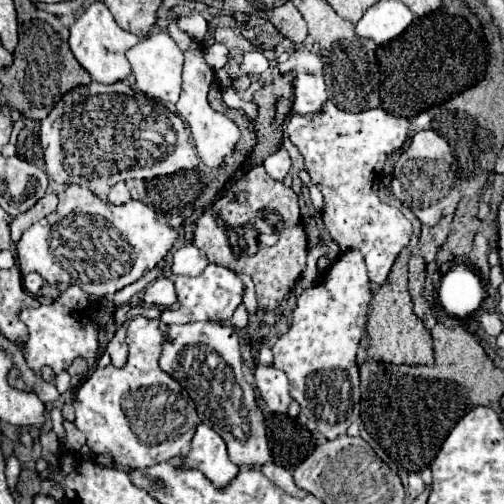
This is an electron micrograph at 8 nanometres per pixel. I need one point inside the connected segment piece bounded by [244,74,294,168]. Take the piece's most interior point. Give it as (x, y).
(274, 101)

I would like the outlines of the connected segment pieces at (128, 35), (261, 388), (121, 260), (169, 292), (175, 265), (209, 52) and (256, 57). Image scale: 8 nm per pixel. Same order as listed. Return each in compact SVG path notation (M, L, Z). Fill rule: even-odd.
M104 2L92 4L72 26L70 26L70 48L80 62L80 66L92 76L92 80L100 84L114 84L118 80L124 80L132 68L126 58L126 50L130 50L134 44L138 44L140 38L132 32L122 30L112 12Z
M256 364L252 366L254 380L260 396L264 398L270 412L284 414L292 402L292 396L288 394L288 378L282 370L274 366Z
M68 186L60 194L58 208L24 232L22 240L16 244L16 252L22 274L38 272L48 284L78 284L86 294L94 298L104 298L106 294L122 290L124 286L136 282L148 270L152 270L164 256L170 254L178 236L178 228L162 224L158 214L138 200L130 200L122 206L112 206L98 200L88 188Z
M160 276L152 284L146 286L142 300L144 300L144 304L156 304L156 306L166 308L166 306L174 304L178 298L176 298L176 290L174 290L172 280L166 276Z
M188 244L184 248L178 248L178 250L172 252L172 266L170 266L172 274L200 276L206 266L208 266L206 254L200 248L192 246L192 244Z
M222 44L204 46L204 56L206 56L206 62L208 62L214 70L220 70L220 68L228 62L228 48L222 46Z
M258 50L246 52L240 58L240 68L242 68L244 74L254 74L254 72L262 74L262 72L268 70L268 66L270 66L270 60L262 52L258 52Z

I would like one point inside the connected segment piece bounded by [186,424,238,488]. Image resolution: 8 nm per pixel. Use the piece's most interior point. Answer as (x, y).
(208, 454)

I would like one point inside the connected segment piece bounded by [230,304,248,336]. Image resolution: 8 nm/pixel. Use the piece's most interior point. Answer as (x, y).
(240, 319)

